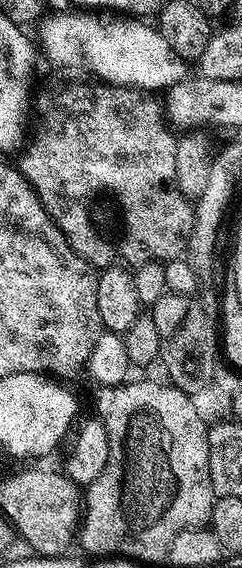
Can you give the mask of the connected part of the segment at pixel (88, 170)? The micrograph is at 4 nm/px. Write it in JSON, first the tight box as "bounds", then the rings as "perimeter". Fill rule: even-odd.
{"bounds":[16,82,194,269],"perimeter":[[[105,82],[94,84],[74,84],[71,88],[58,88],[51,96],[37,97],[36,112],[38,117],[33,117],[32,131],[28,136],[28,143],[21,149],[16,160],[16,167],[22,177],[34,189],[38,196],[38,203],[46,209],[47,215],[54,220],[54,224],[62,232],[70,249],[80,258],[84,258],[95,269],[111,267],[115,262],[123,265],[141,266],[151,262],[165,262],[183,255],[190,239],[190,232],[194,228],[194,208],[191,201],[178,189],[176,178],[176,146],[178,136],[168,119],[163,101],[157,95],[151,94],[141,88],[119,88]]]}

